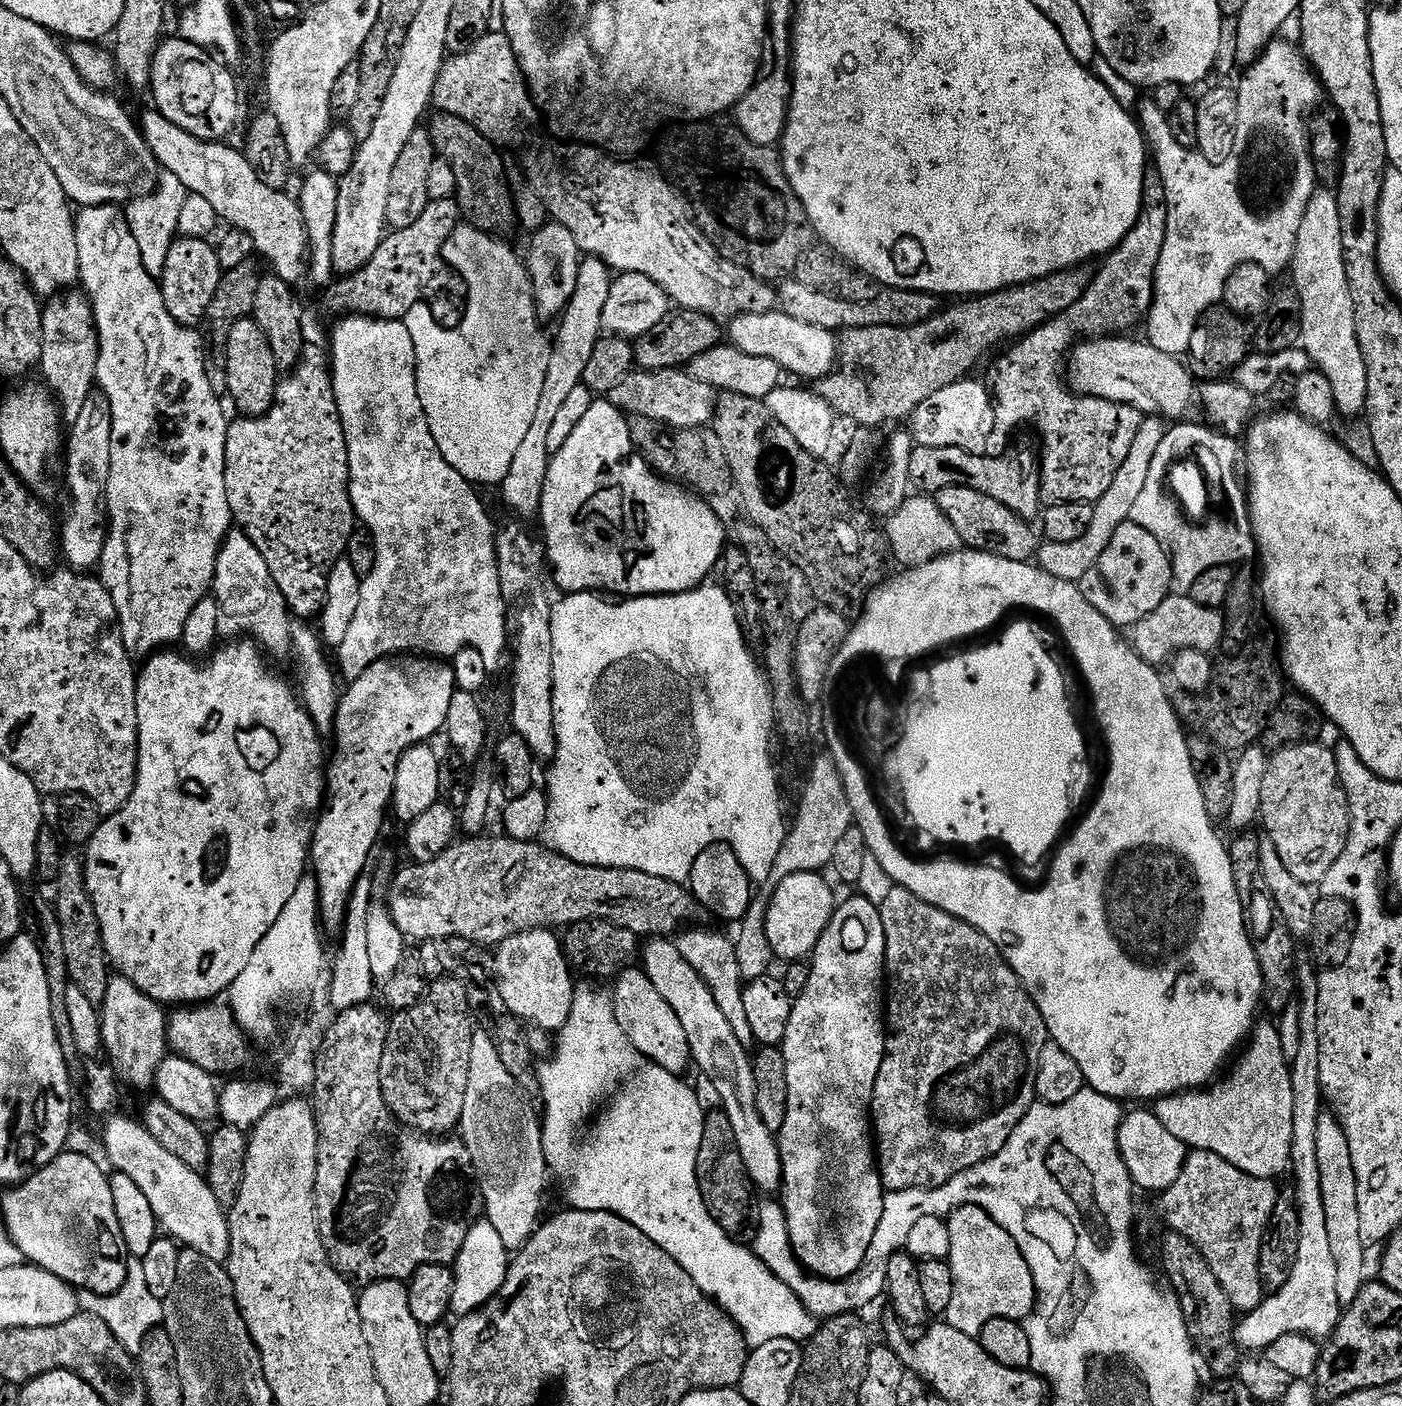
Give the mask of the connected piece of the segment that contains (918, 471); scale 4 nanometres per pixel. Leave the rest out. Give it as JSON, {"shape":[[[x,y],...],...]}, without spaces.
{"shape":[[[916,446],[910,454],[911,487],[920,494],[935,494],[946,486],[966,486],[970,490],[978,490],[978,494],[986,494],[986,498],[994,498],[994,502],[1002,502],[1014,514],[1023,520],[1032,522],[1041,515],[1040,499],[1040,465],[1037,457],[1024,456],[1021,460],[1008,460],[1007,455],[979,456],[966,450],[958,450],[954,446]]]}

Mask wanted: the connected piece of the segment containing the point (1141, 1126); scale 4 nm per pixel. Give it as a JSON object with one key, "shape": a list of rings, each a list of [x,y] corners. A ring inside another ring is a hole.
{"shape":[[[1155,1111],[1131,1112],[1125,1115],[1118,1130],[1118,1150],[1122,1154],[1122,1162],[1126,1162],[1126,1170],[1130,1174],[1133,1185],[1137,1189],[1145,1188],[1148,1192],[1159,1194],[1165,1192],[1178,1180],[1178,1174],[1182,1174],[1184,1163],[1188,1157],[1190,1149],[1162,1122],[1158,1122]]]}

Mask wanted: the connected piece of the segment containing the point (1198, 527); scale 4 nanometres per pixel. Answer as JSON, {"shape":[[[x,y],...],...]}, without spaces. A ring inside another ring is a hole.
{"shape":[[[1146,478],[1146,487],[1142,495],[1134,502],[1132,521],[1142,530],[1150,530],[1158,542],[1168,551],[1172,560],[1172,587],[1181,593],[1191,593],[1194,582],[1206,574],[1206,570],[1214,570],[1218,566],[1237,566],[1243,560],[1257,555],[1256,538],[1252,530],[1251,519],[1244,518],[1241,524],[1232,522],[1204,522],[1212,518],[1212,506],[1206,506],[1206,514],[1202,510],[1202,522],[1198,522],[1198,514],[1192,514],[1182,498],[1178,498],[1178,512],[1166,510],[1170,508],[1170,498],[1156,498],[1158,478]]]}

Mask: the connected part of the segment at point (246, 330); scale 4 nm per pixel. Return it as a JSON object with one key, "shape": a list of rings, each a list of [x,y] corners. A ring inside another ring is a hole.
{"shape":[[[239,320],[228,331],[228,345],[224,348],[222,367],[228,376],[227,395],[232,396],[241,417],[265,416],[276,397],[278,369],[274,362],[274,350],[270,350],[270,342],[266,342],[266,334],[257,326],[255,320]]]}

